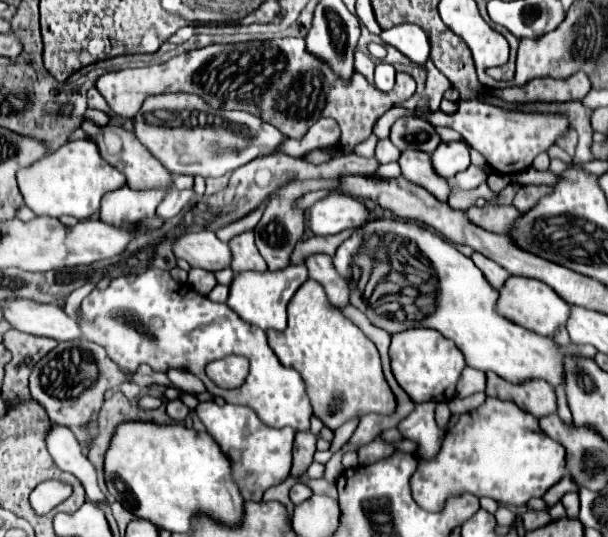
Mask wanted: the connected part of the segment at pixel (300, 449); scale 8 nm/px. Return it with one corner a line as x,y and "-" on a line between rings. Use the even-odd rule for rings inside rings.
297,432
295,434
291,476
305,476
307,474
307,468
311,466
313,454
315,454
315,442
317,442
317,436
313,432

